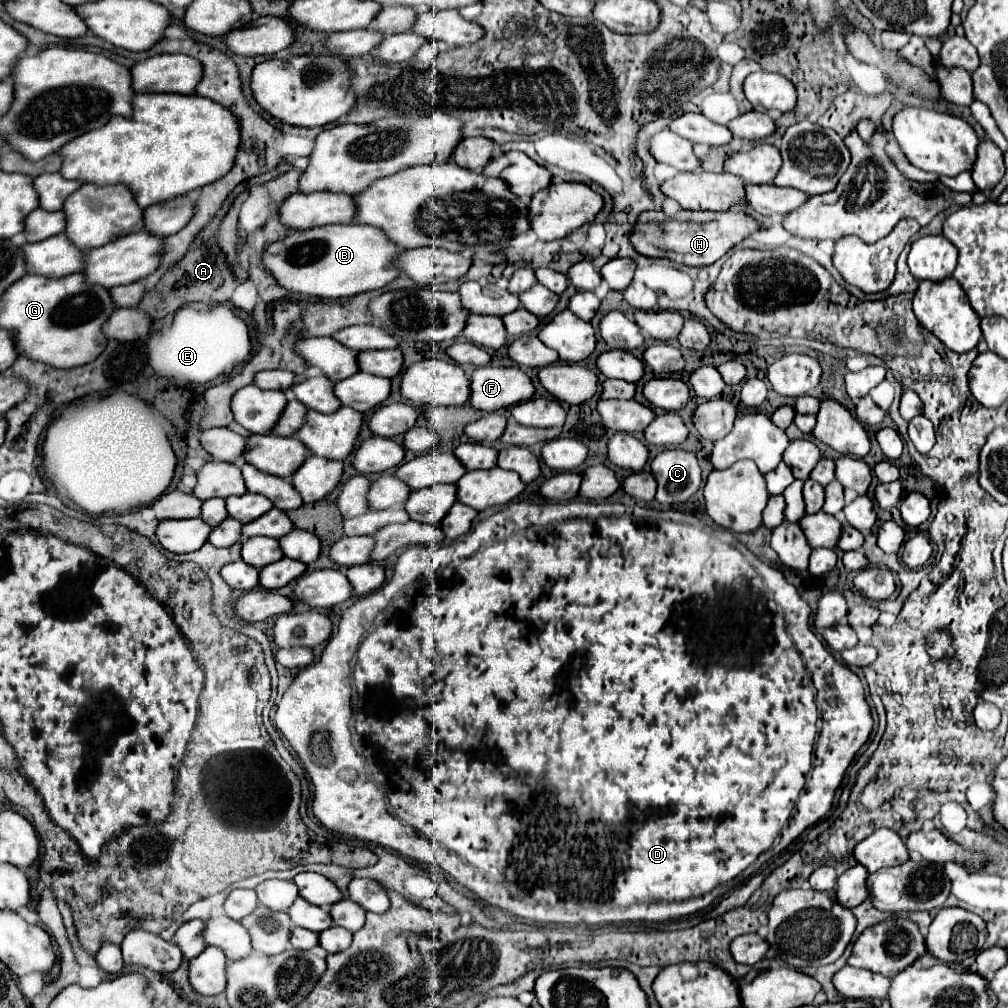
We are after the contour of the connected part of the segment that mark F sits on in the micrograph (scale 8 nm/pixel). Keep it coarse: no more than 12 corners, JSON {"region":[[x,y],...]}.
{"region":[[477,367],[471,407],[497,411],[533,395],[519,367]]}

